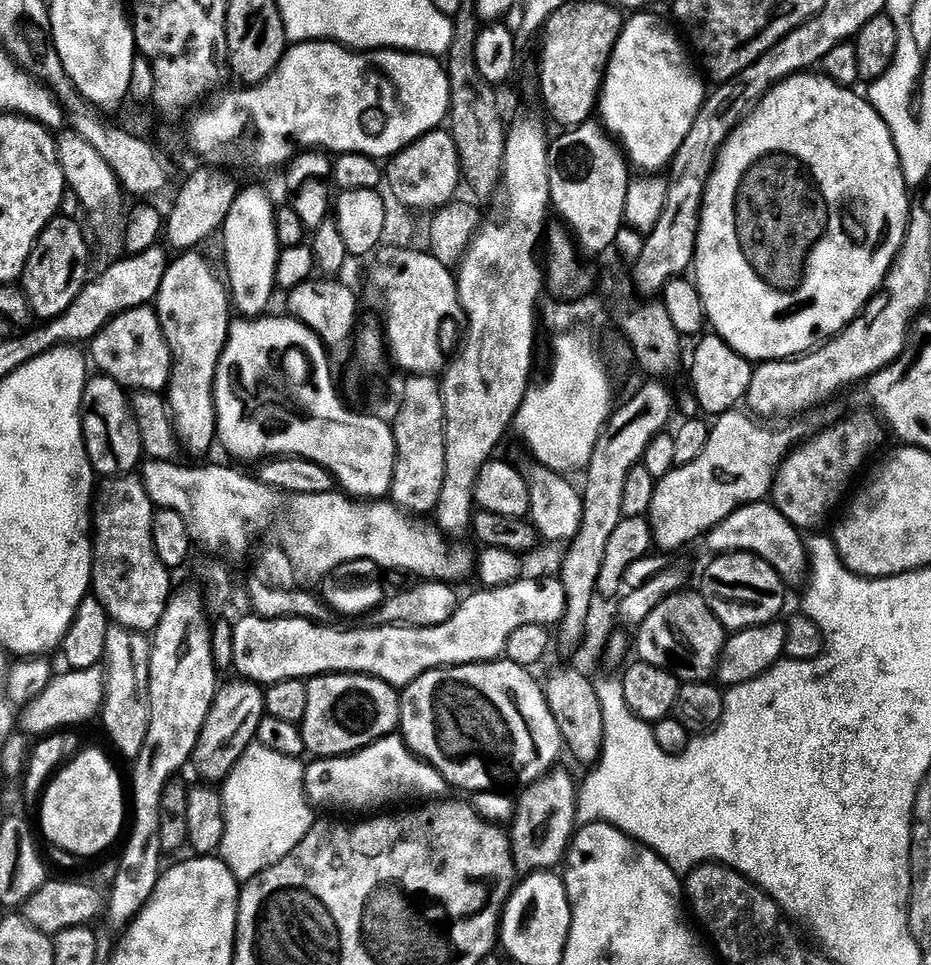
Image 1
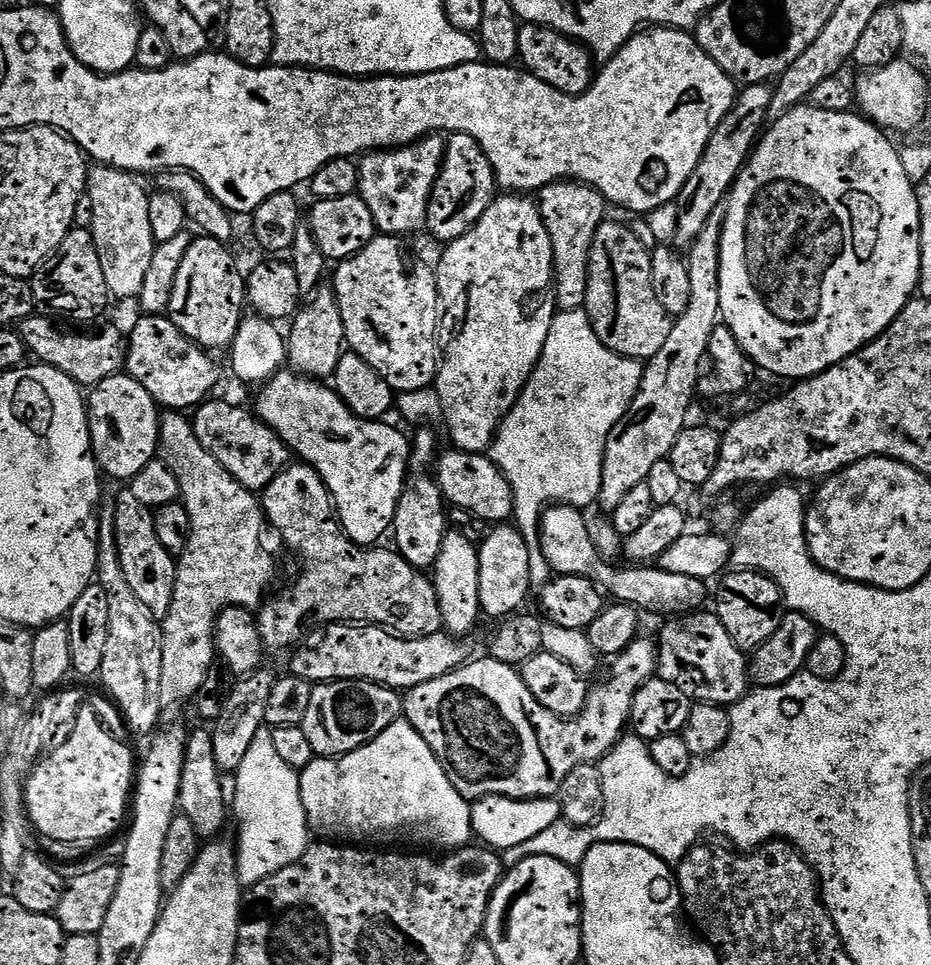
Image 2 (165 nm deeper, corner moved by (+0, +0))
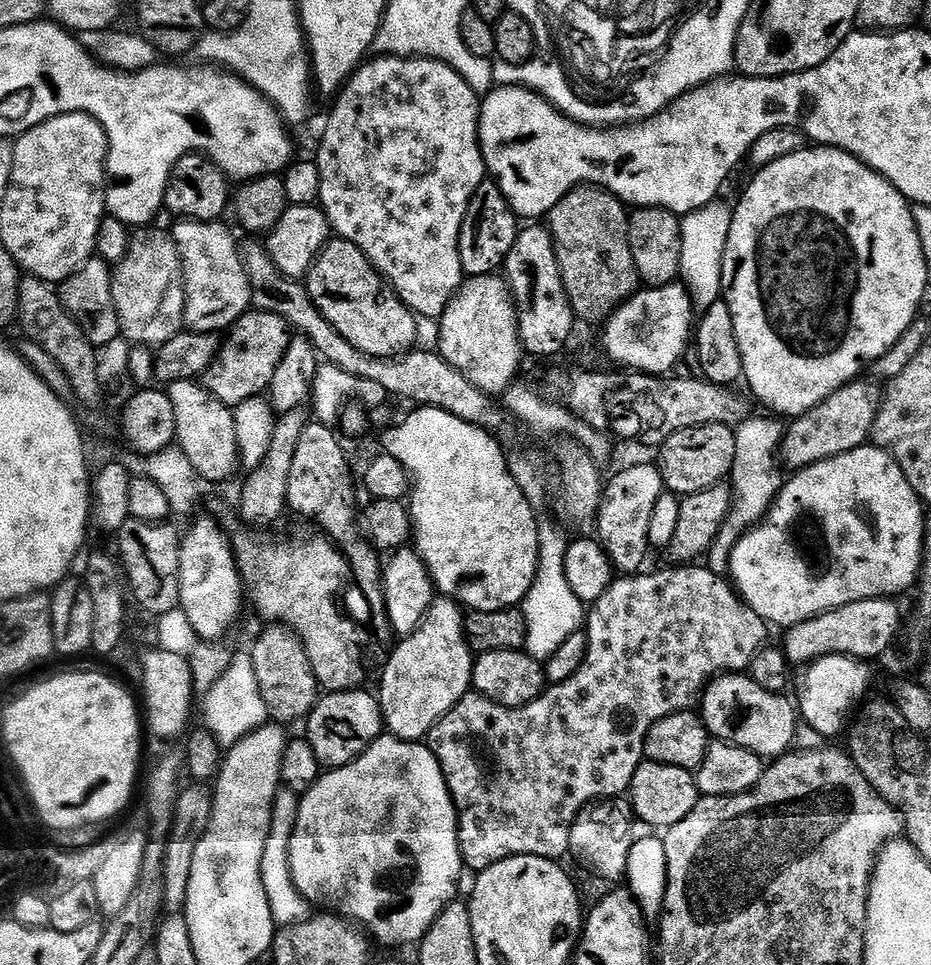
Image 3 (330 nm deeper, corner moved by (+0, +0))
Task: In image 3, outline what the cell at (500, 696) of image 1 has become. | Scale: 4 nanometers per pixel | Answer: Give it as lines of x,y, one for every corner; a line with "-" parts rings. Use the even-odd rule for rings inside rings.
668,566
665,572
652,572
649,576
645,574
628,574
623,578
617,579
612,586
605,590
605,593
601,597
598,597
596,601
590,604
590,607
586,612
586,635
588,638
588,653
586,658
582,662
582,666
578,666
578,670
570,678
566,678
566,682
561,684
553,684
545,691
543,696
540,696
534,702
530,702
524,708
507,708
502,706
498,702
494,702
490,698
480,695
479,692
472,690
469,691
468,695
461,698
458,703
451,708
447,714
442,717
437,724
432,728
432,731
428,733
426,737
426,743
429,748
432,749
432,753
438,758
440,763
440,769
444,771
444,777
448,783
448,792
452,796
452,800
456,803
456,815
458,817
458,823
460,825
460,853
464,855
464,863
469,869
473,868
473,873
479,874
484,872
490,867
491,864
496,864
500,860
505,860
511,856
541,856
547,860
559,861
560,856
567,857
569,855
568,843
570,842
570,834
572,833
572,827
574,822
578,818
578,814
583,808
588,807
589,804
602,800
605,798
620,798
625,795
631,789
632,779
634,774
638,770
638,766
645,759
644,755
644,743
646,742
646,734
650,730
650,726
654,726
656,720
666,718
670,714
675,712
686,712
693,707
692,703
701,699
702,693
711,677
719,676
724,673
728,674
740,674
745,670
748,670
752,664
752,660
761,652
761,649
769,643
768,631
770,631
769,625
766,621
761,618
758,613
748,605
744,600
740,599
735,587
727,579
724,580
716,572
711,572
708,568
692,568
696,566

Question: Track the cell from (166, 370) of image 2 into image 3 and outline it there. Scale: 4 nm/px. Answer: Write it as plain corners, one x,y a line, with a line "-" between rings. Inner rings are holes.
249,310
231,325
228,341
224,340
212,365
202,373
202,383
214,398
222,403
235,406
251,396
267,393
272,385
274,370
282,362
282,354
290,346
293,333
290,325
278,314

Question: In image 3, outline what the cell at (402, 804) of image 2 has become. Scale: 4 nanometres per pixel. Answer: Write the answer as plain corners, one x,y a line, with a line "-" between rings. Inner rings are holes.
381,734
362,753
353,764
325,771
311,790
303,793
300,808
296,812
296,825
290,838
290,870
294,878
294,886
309,905
317,904
317,909
339,914
357,925
363,926
367,920
372,920
384,908
392,912
392,926
396,926
396,934
408,934
420,941
430,930
430,926
442,914
442,910
457,899
456,883
460,880
460,871
465,871
464,855
460,853
460,825
456,815
456,803
448,792
448,783
440,763
427,743
415,740
399,740
391,734

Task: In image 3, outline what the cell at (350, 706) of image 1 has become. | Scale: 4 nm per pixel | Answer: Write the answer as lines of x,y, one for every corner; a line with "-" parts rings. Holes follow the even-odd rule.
363,687
351,688
345,692
330,692
321,695
306,717
308,732
306,738
318,754
321,769
331,770
353,764
385,731
384,715
380,701
375,695
364,692

